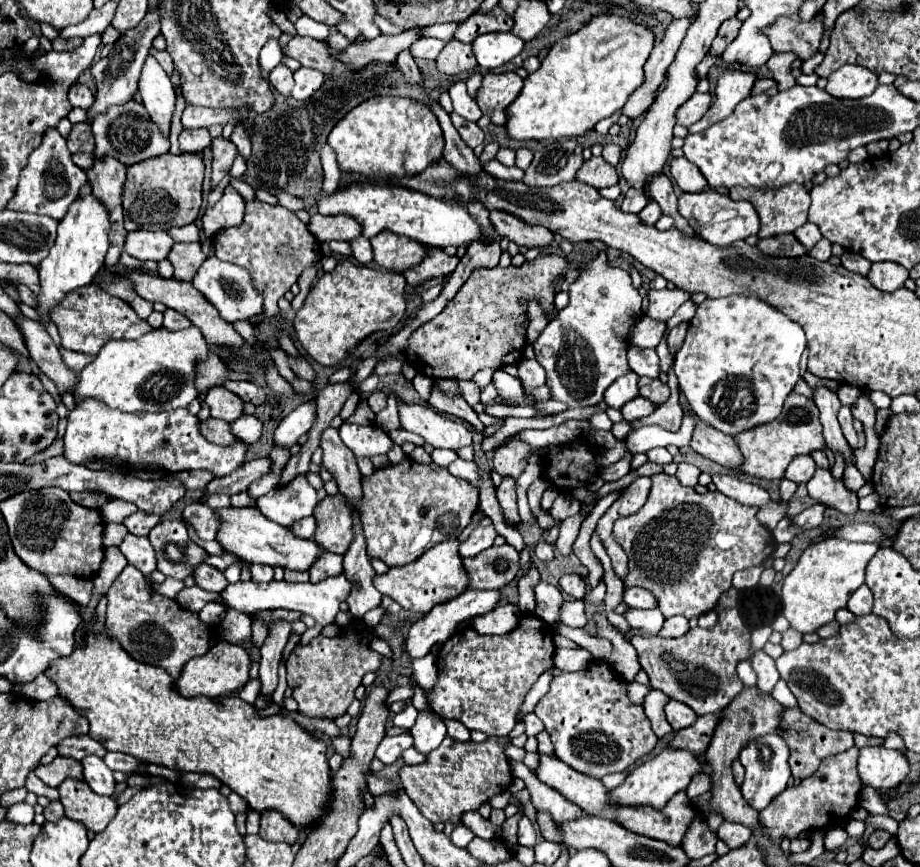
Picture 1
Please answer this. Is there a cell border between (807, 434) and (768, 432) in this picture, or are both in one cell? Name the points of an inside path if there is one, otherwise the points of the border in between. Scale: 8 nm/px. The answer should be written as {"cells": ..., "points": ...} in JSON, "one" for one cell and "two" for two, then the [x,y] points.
{"cells":"one","points":[[789,434]]}

